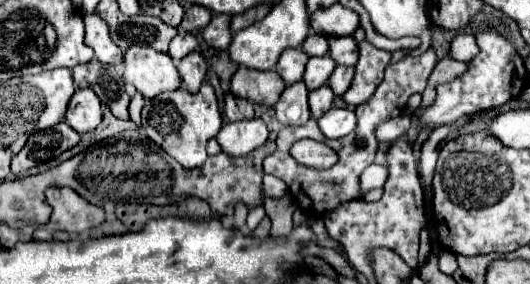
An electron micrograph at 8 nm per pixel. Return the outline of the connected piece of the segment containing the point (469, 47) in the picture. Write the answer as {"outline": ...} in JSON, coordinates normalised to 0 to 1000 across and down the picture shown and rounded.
{"outline":[[[866,120],[866,127],[858,127],[858,141],[851,148],[847,190],[851,190],[855,211],[889,218],[904,190],[904,162],[896,148],[896,127],[892,120]]]}

